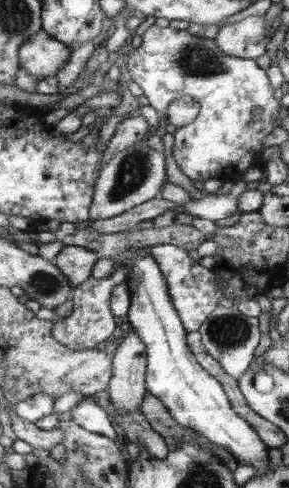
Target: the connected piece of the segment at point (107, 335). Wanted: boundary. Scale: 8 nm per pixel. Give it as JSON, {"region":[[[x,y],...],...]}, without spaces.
{"region":[[[117,262],[117,267],[104,279],[89,277],[83,284],[75,288],[73,295],[74,311],[71,315],[55,323],[54,338],[71,350],[91,350],[104,341],[109,341],[117,328],[115,315],[110,309],[112,288],[119,283],[127,281],[128,270],[126,264]]]}

